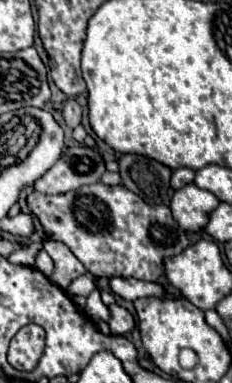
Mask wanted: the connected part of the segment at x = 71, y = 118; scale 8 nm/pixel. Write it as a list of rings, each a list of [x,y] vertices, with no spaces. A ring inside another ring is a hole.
[[[69,99],[69,101],[65,101],[63,103],[63,117],[65,117],[65,123],[71,127],[71,129],[75,129],[77,125],[81,125],[81,107],[79,107],[79,103],[77,101],[73,101],[73,99]]]

